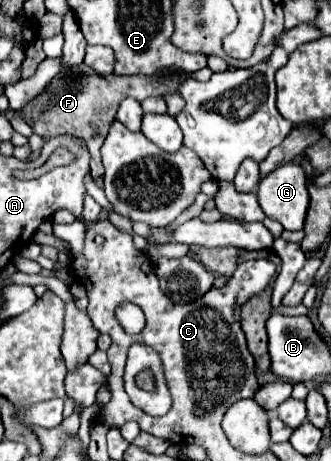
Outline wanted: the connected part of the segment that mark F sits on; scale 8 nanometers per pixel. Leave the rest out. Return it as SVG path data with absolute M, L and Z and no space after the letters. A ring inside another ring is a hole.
M80 65L80 77L78 77L78 69L74 69L74 73L56 75L56 79L36 99L32 99L20 111L20 115L24 121L30 121L30 127L34 129L34 133L42 137L52 137L52 135L62 135L62 133L72 133L72 135L82 137L90 151L90 169L96 171L96 177L98 177L104 173L104 165L100 161L100 147L108 135L112 121L116 119L116 111L122 99L132 95L136 101L144 101L146 97L176 93L180 81L182 77L178 75L172 75L168 79L158 79L150 75L148 77L146 75L98 77L96 73L90 73L86 65Z

